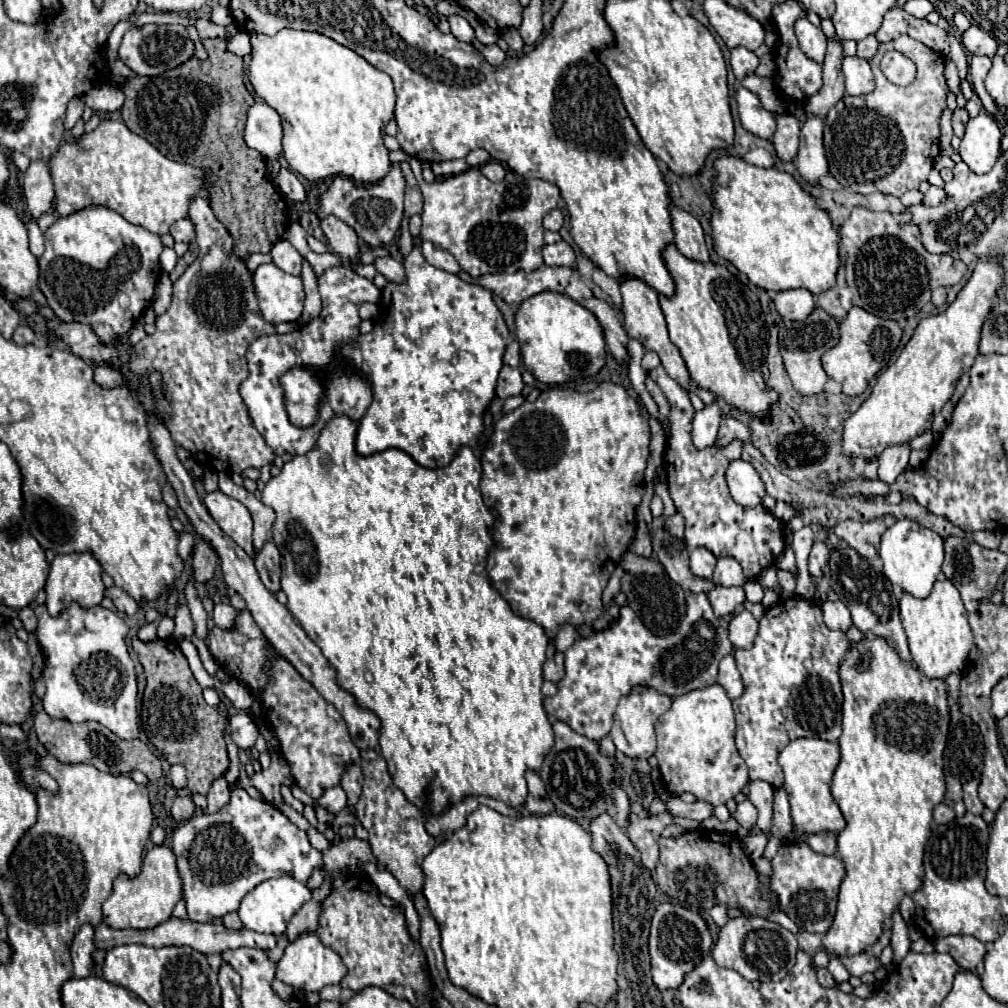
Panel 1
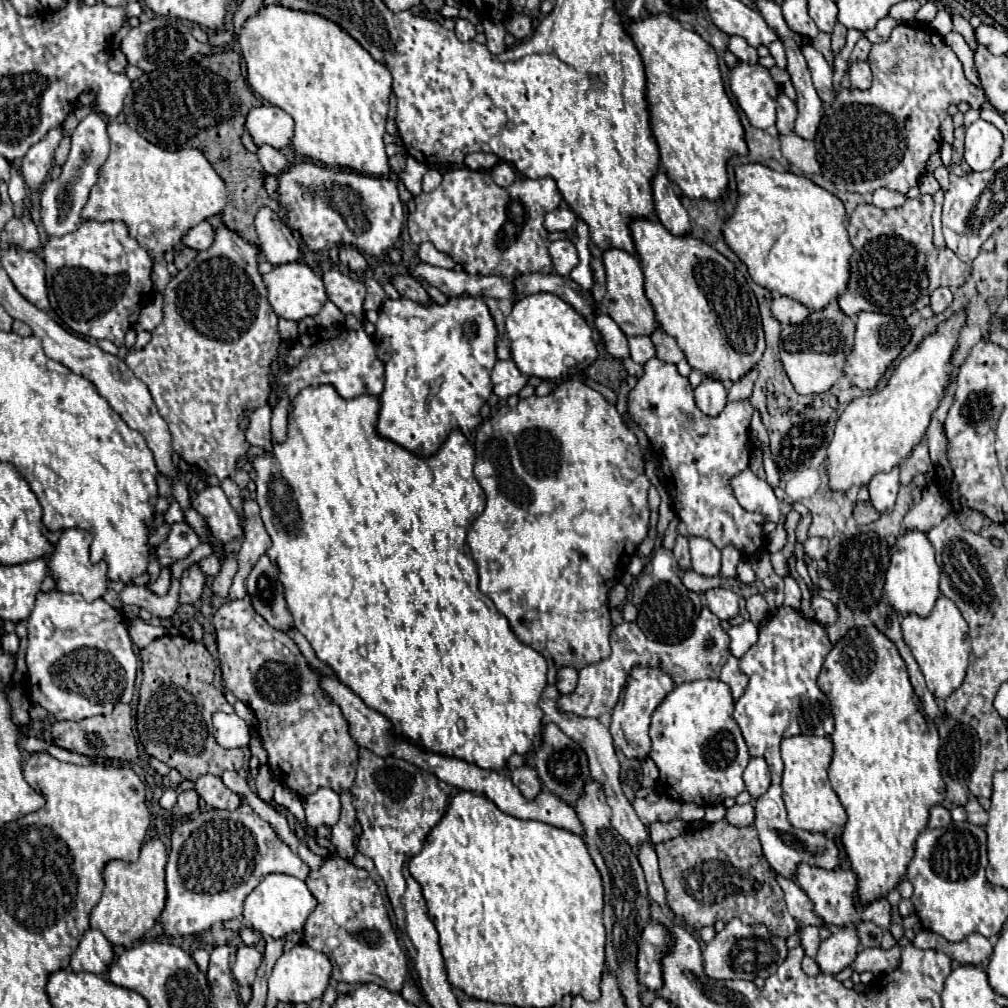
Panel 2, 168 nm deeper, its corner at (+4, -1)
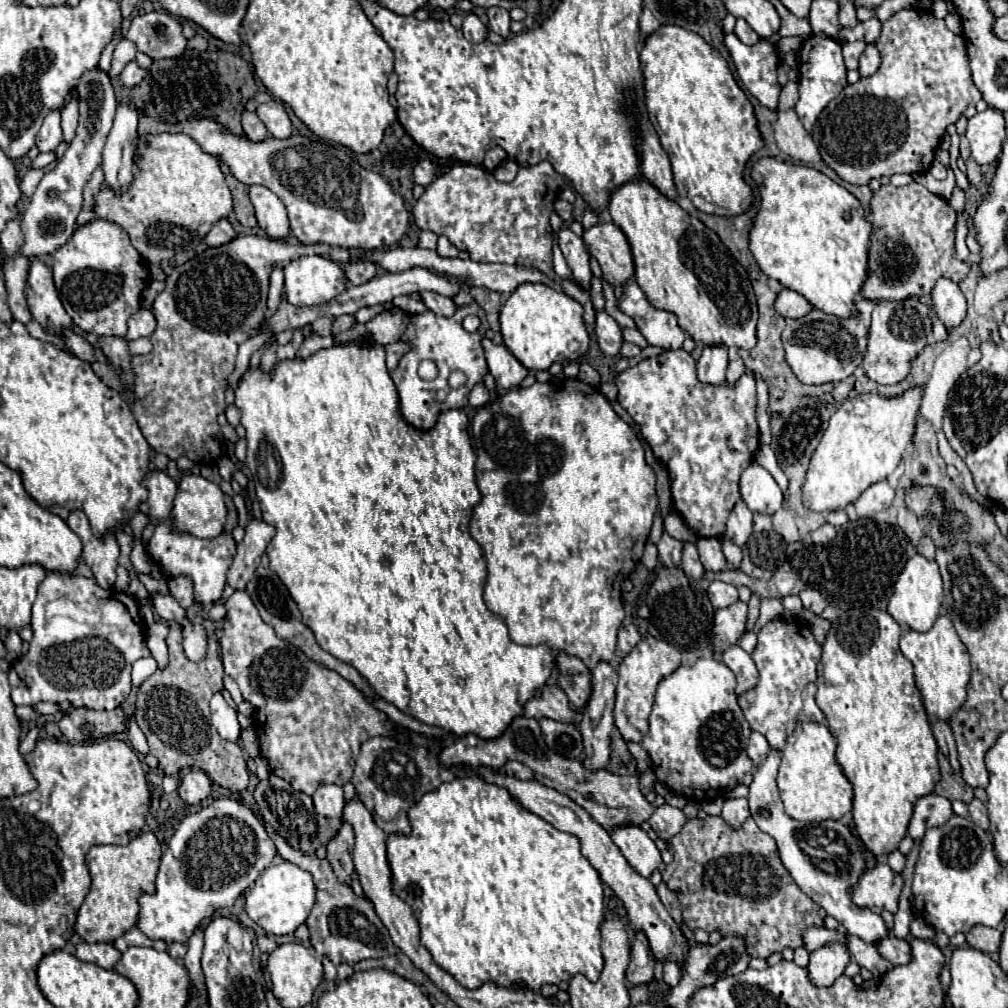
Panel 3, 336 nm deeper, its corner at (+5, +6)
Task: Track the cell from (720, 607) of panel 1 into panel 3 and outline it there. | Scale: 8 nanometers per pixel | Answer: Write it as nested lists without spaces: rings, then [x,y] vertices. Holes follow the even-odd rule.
[[[713,580],[713,582],[709,584],[707,596],[709,596],[709,600],[711,600],[711,604],[713,604],[715,608],[727,608],[727,606],[731,606],[733,602],[739,600],[737,588],[731,586],[731,584],[725,584],[725,582],[721,582],[721,580]]]

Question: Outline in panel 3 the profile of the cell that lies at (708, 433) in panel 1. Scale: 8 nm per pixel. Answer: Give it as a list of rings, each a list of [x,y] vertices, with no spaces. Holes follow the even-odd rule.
[[[715,346],[715,348],[703,348],[703,354],[697,362],[697,378],[703,384],[725,384],[725,372],[727,372],[727,348]]]

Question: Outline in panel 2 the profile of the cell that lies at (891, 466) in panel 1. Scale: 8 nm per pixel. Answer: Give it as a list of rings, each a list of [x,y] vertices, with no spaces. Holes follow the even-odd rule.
[[[898,467],[892,469],[890,473],[878,473],[876,477],[872,477],[872,481],[870,481],[870,485],[868,485],[870,503],[874,505],[874,509],[876,509],[880,515],[894,511],[898,487],[900,487]]]

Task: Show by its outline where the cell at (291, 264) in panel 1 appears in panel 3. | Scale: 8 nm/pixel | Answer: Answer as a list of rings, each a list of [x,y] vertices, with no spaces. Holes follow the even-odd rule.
[[[251,186],[251,202],[255,206],[255,218],[259,228],[273,240],[283,240],[289,236],[289,218],[283,202],[265,186]]]

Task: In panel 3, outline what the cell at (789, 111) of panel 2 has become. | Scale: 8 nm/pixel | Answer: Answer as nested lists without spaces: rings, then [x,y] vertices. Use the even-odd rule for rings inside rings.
[[[787,82],[787,84],[783,86],[783,90],[781,90],[781,96],[779,96],[779,108],[777,108],[777,110],[785,112],[785,110],[791,110],[791,108],[795,108],[797,100],[799,100],[797,82]]]

